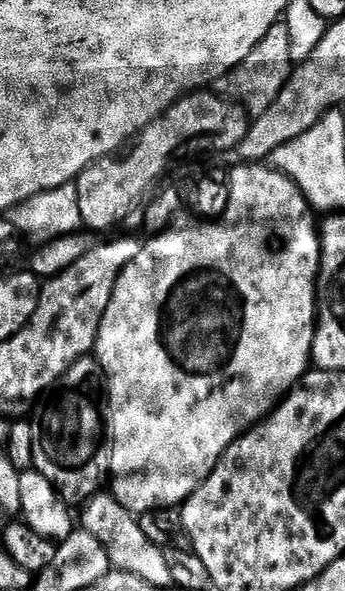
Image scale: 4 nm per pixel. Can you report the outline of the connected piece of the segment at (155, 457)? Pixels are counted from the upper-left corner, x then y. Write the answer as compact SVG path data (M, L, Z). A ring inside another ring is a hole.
M238 163L234 170L228 173L228 196L224 201L224 210L226 209L227 217L223 221L202 221L199 225L181 225L175 224L173 227L149 238L142 246L140 255L136 255L136 259L132 259L132 263L128 263L128 267L124 267L124 271L120 275L120 279L116 283L116 287L112 291L112 299L108 303L108 307L102 316L100 323L100 331L98 332L98 341L93 347L98 362L102 365L104 380L106 383L106 391L108 394L108 408L106 411L106 431L108 434L108 456L110 459L110 472L108 474L108 489L114 494L114 497L123 507L135 515L141 515L152 511L153 509L168 509L171 507L181 506L182 502L187 501L198 489L198 484L210 474L216 467L216 463L224 455L224 451L228 451L230 444L242 436L248 429L253 429L258 422L264 420L268 414L274 410L275 405L306 376L312 365L312 354L314 351L314 327L318 320L318 264L322 262L322 238L320 236L320 221L316 216L315 210L312 208L306 196L300 191L300 187L287 177L286 174L278 172L277 169L266 165L250 165L254 163Z

